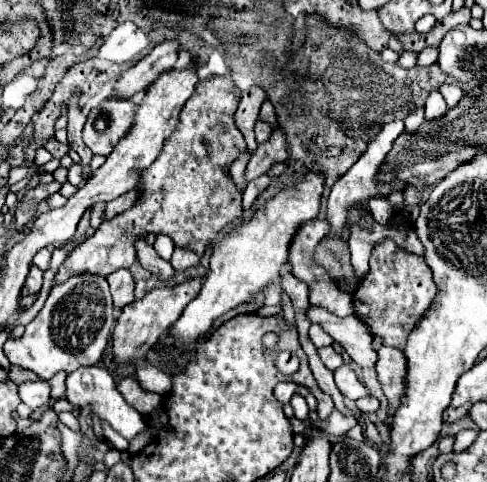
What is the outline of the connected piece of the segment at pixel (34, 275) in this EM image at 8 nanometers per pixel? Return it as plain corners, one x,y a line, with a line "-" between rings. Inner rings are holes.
31,264
31,272
25,280
25,286
21,290
21,296
31,296
31,294
37,294
41,290
41,284
43,284
43,270
37,268
35,264

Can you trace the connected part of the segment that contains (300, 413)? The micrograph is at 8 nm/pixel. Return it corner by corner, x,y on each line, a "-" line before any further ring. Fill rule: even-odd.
293,394
291,406
295,410
295,418
299,418
299,420
307,420
309,418
309,406
307,406
307,402
305,402
305,398
301,394

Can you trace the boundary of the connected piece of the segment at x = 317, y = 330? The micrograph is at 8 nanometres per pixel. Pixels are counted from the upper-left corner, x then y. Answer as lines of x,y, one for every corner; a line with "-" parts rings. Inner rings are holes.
311,324
311,328
309,328
309,338
311,338
311,342
313,342
317,348
321,348
321,346
331,346
331,344
333,344
333,340
329,338
329,334
325,334
325,330
323,330
321,326
317,326
317,324

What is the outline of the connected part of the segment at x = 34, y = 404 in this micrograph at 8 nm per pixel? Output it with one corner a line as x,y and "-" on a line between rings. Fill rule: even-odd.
25,382
19,386
19,398
31,410
37,410
49,402
49,384
47,382

